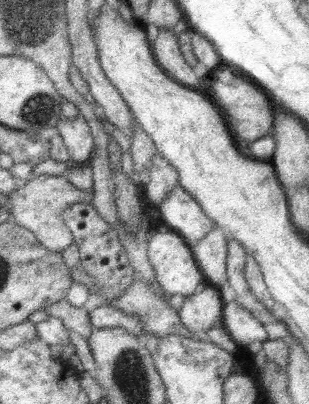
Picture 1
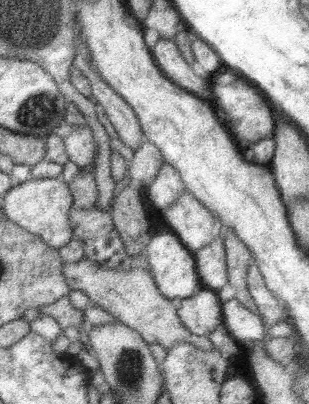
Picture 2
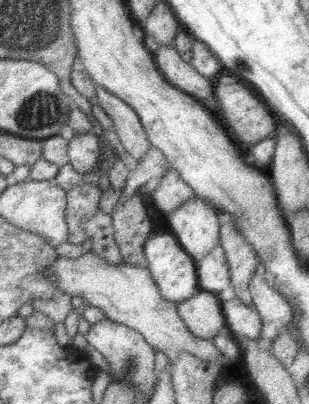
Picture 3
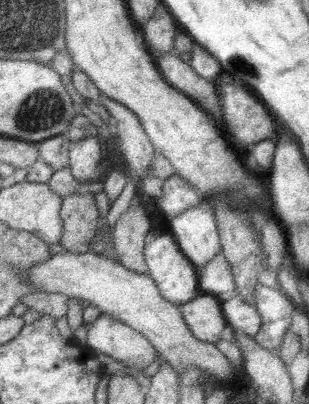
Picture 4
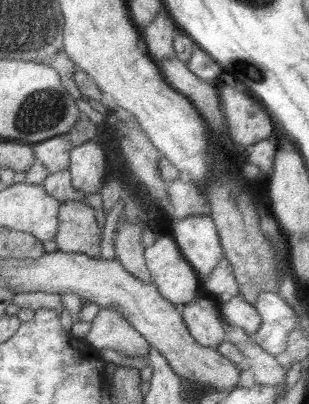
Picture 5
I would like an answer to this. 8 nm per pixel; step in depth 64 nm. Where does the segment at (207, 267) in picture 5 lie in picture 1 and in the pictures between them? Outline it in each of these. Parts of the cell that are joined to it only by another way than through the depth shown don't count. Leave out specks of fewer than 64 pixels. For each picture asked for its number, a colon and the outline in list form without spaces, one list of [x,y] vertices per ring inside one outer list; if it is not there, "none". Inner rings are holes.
1: [[[177,186],[161,204],[157,204],[157,208],[163,222],[175,234],[179,234],[189,248],[217,228],[215,222],[211,222],[211,218],[207,218],[201,206],[193,200],[193,196],[181,186]]]
2: [[[189,192],[181,194],[177,202],[161,212],[167,226],[191,254],[197,254],[211,244],[223,230],[223,222],[219,222],[219,218],[215,218],[215,214]]]
3: [[[191,198],[191,200],[183,202],[183,206],[179,206],[175,212],[167,214],[167,222],[169,222],[179,246],[195,262],[201,260],[203,256],[207,256],[215,246],[219,246],[219,214],[205,200]]]
4: [[[207,202],[191,206],[169,222],[179,250],[185,254],[185,258],[189,258],[197,272],[221,252],[217,222]]]

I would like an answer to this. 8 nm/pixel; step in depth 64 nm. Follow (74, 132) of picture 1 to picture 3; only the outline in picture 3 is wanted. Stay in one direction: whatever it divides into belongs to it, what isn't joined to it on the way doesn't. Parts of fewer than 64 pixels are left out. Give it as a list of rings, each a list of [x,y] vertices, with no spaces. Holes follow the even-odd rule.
[[[79,134],[69,140],[67,154],[69,154],[69,164],[73,166],[73,170],[83,176],[87,172],[97,170],[103,152],[95,134]]]

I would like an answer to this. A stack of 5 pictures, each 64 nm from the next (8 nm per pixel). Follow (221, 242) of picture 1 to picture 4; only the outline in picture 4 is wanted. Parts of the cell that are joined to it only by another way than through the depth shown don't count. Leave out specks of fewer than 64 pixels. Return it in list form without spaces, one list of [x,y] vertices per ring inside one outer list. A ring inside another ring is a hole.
[[[219,252],[205,268],[199,270],[199,286],[209,296],[221,296],[223,292],[235,292],[235,282],[227,258]]]

